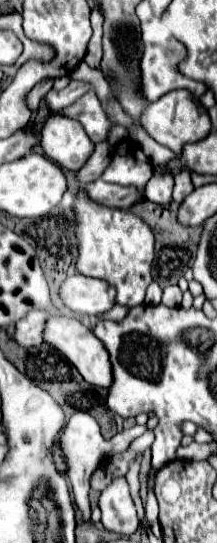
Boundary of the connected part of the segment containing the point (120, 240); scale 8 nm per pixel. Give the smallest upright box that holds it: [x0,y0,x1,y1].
[75,189,155,307]

